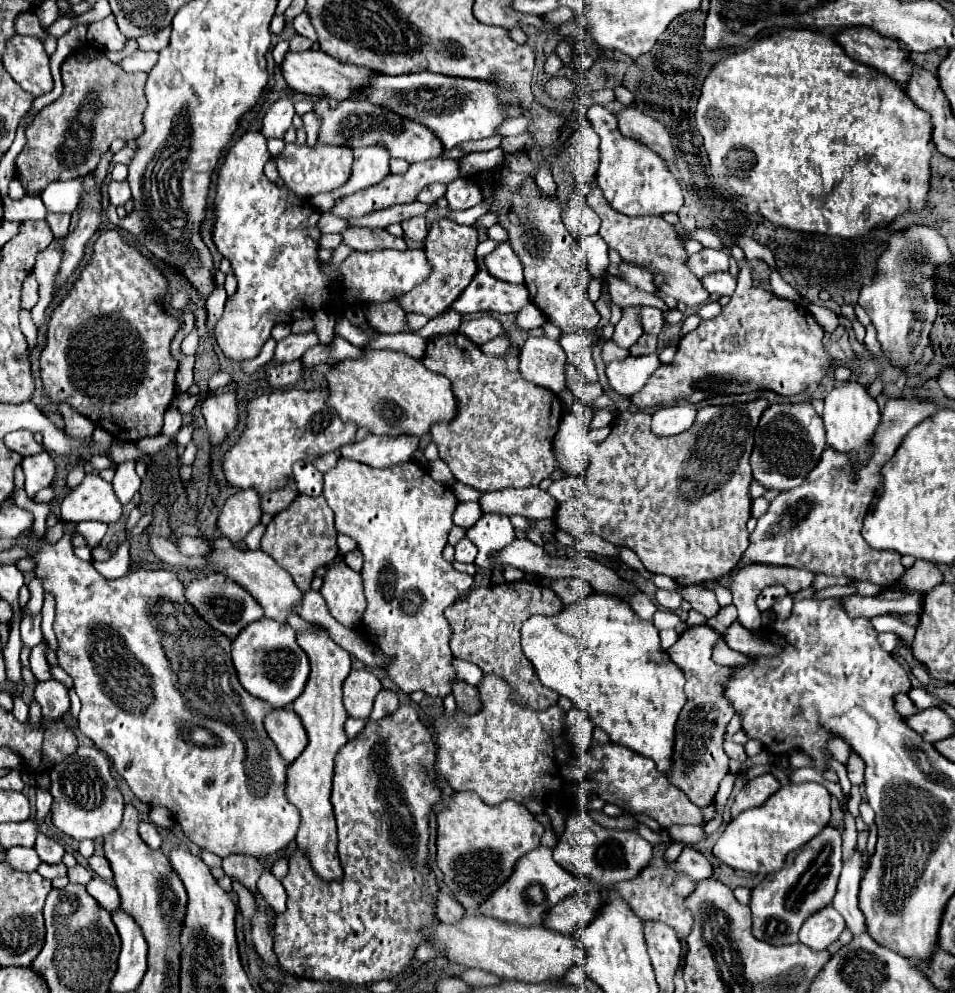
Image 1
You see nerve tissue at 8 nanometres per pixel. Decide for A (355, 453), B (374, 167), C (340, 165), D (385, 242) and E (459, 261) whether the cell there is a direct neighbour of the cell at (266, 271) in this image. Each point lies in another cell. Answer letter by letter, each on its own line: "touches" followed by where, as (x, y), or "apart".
A: apart
B: touches (315, 206)
C: touches (296, 193)
D: touches (381, 250)
E: touches (425, 276)

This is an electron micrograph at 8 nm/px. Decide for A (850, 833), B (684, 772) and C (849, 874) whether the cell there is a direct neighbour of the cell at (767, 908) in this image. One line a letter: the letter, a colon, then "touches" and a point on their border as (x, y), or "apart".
A: touches (841, 846)
B: apart
C: touches (837, 883)

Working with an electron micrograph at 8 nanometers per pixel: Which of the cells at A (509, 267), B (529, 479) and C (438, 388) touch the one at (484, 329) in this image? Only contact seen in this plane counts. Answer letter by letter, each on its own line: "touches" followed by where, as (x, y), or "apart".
A: apart
B: touches (469, 338)
C: apart

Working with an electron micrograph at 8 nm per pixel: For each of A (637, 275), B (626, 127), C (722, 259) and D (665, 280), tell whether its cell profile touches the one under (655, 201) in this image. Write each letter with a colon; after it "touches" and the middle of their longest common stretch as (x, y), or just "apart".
A: apart
B: touches (637, 140)
C: apart
D: touches (617, 210)

